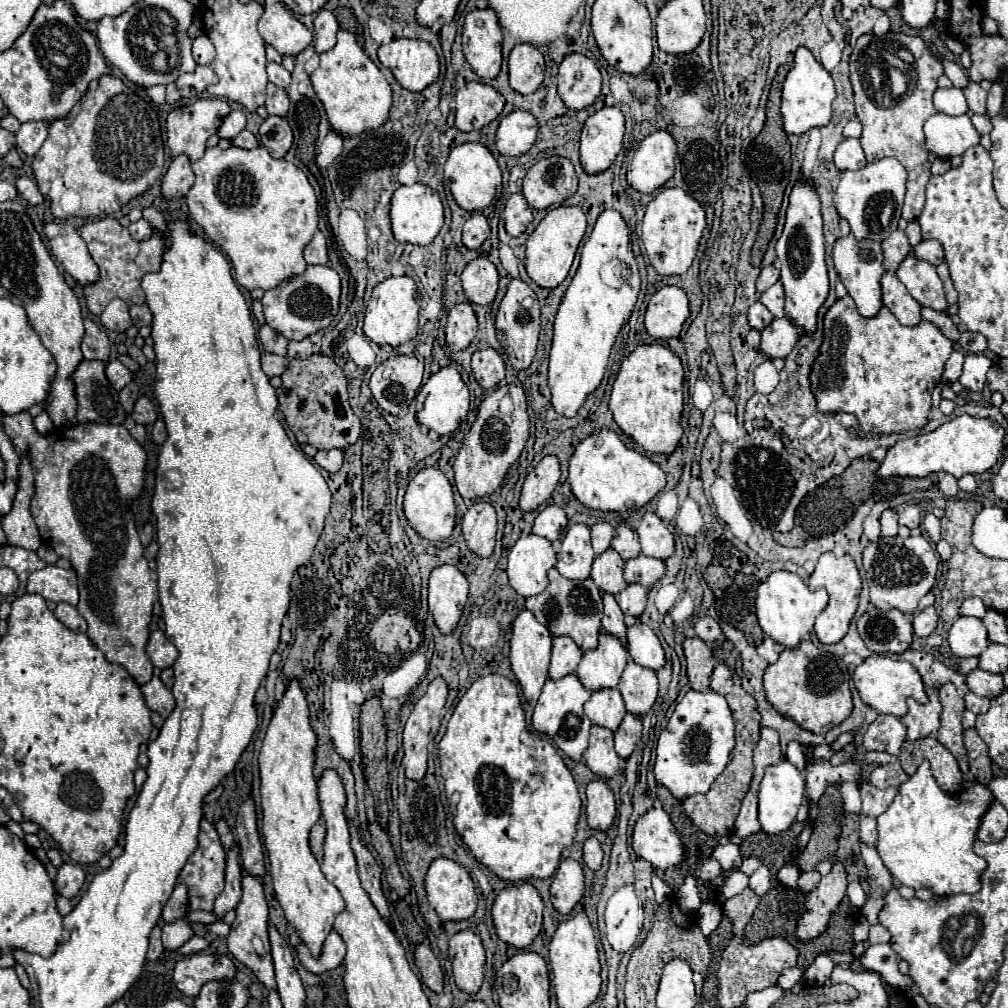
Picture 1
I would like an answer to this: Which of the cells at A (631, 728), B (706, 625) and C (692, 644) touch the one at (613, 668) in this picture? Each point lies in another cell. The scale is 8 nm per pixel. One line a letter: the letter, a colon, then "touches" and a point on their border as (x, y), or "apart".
A: apart
B: apart
C: apart

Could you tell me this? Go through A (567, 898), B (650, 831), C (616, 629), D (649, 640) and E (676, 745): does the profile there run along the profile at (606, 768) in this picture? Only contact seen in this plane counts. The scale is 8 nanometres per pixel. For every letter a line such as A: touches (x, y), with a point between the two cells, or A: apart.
A: apart
B: apart
C: apart
D: apart
E: apart

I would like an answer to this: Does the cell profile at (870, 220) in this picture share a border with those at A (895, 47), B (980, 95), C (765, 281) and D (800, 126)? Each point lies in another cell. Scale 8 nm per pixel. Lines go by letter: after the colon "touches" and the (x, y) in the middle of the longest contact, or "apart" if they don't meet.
A: touches (906, 174)
B: apart
C: apart
D: apart

